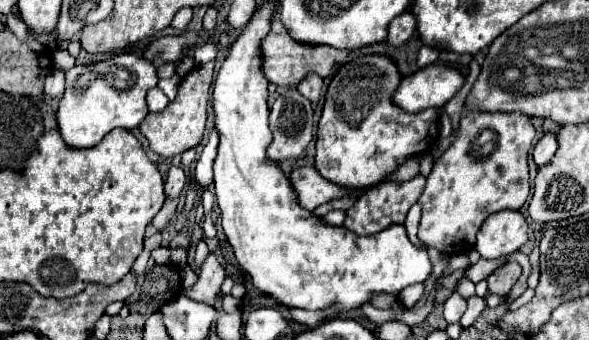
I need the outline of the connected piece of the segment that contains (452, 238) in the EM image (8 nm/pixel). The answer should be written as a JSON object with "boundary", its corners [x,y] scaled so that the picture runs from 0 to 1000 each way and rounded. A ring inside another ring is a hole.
{"boundary":[[[788,312],[771,406],[764,435],[737,476],[710,588],[716,606],[710,700],[757,753],[798,741],[812,671],[832,629],[859,612],[883,618],[893,594],[900,571],[896,441],[907,412],[907,371],[900,341],[886,329],[818,329]],[[822,382],[835,382],[839,412],[815,429],[812,406]]]}

